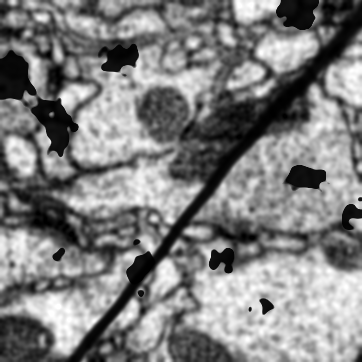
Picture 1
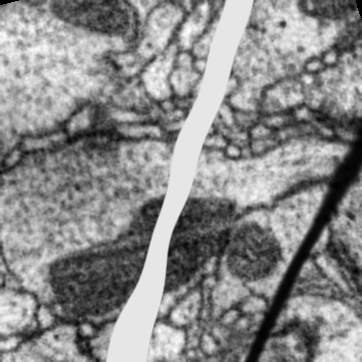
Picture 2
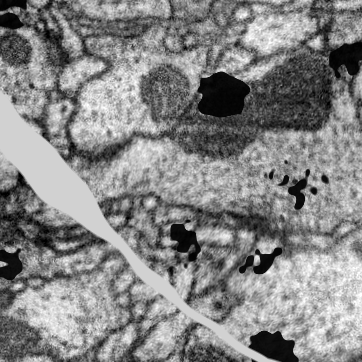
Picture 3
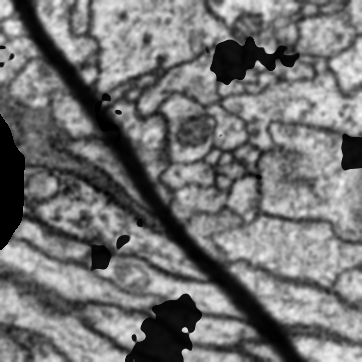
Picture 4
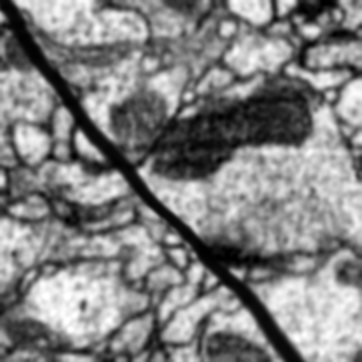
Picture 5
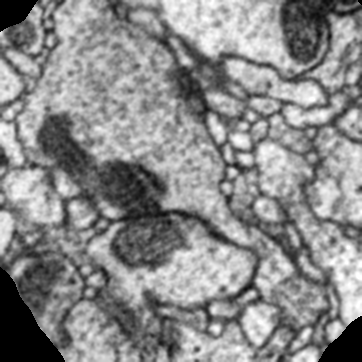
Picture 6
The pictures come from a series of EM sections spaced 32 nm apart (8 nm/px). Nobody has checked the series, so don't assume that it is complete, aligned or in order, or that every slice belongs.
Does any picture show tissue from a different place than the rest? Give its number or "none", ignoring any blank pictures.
4

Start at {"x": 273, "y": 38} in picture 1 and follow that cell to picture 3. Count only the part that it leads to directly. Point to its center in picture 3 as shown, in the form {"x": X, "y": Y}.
{"x": 269, "y": 33}

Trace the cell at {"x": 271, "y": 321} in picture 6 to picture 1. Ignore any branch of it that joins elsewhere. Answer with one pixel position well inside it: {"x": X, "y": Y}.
{"x": 20, "y": 157}

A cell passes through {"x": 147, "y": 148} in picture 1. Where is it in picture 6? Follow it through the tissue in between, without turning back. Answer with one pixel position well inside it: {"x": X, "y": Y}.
{"x": 170, "y": 257}

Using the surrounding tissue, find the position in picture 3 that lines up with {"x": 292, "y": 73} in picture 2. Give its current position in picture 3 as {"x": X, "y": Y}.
{"x": 62, "y": 280}

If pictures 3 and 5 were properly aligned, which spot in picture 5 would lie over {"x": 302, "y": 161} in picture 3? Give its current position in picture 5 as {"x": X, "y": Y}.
{"x": 286, "y": 176}

